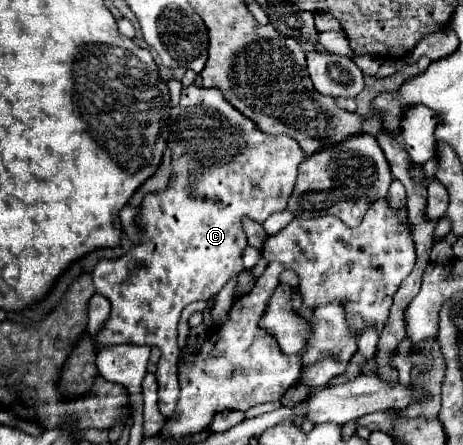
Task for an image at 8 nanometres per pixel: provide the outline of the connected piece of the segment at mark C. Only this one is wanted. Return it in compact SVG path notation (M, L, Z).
M194 84L182 90L182 100L170 114L168 148L172 150L170 184L162 192L146 194L134 220L140 230L140 244L134 244L120 258L100 260L92 272L96 292L106 296L112 304L110 318L96 336L96 346L148 344L162 350L156 380L158 408L166 418L174 414L180 394L180 348L176 344L176 324L180 312L194 300L208 300L216 296L234 274L244 270L242 250L248 242L240 224L242 218L250 216L262 224L270 214L282 212L294 188L298 164L304 160L304 152L294 138L262 132L254 122L242 116L242 112L238 112L216 88L202 88Z

